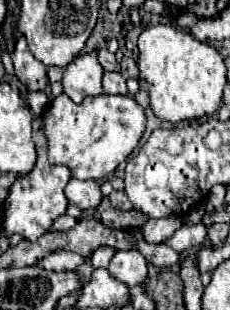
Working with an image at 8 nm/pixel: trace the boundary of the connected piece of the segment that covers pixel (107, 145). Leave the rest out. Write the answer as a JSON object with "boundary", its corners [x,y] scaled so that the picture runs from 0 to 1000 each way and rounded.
{"boundary":[[[283,300],[222,319],[187,365],[213,461],[213,519],[291,532],[326,577],[439,577],[483,565],[596,474],[630,423],[622,345],[561,306],[422,306],[317,332]]]}

